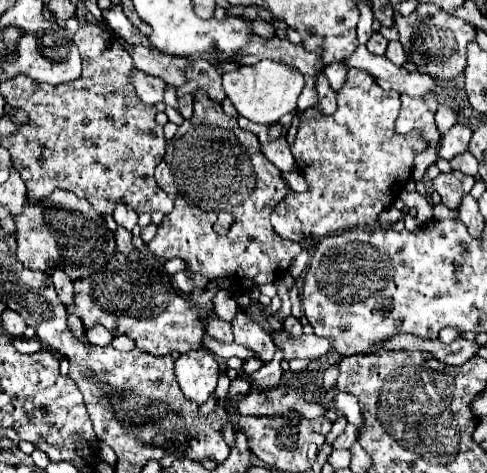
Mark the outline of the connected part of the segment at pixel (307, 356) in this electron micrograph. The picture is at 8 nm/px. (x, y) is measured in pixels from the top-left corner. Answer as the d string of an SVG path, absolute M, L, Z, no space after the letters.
M273 332L275 346L283 348L287 360L317 360L325 354L333 352L333 340L319 338L315 334L301 334L301 336L289 336L287 332Z

